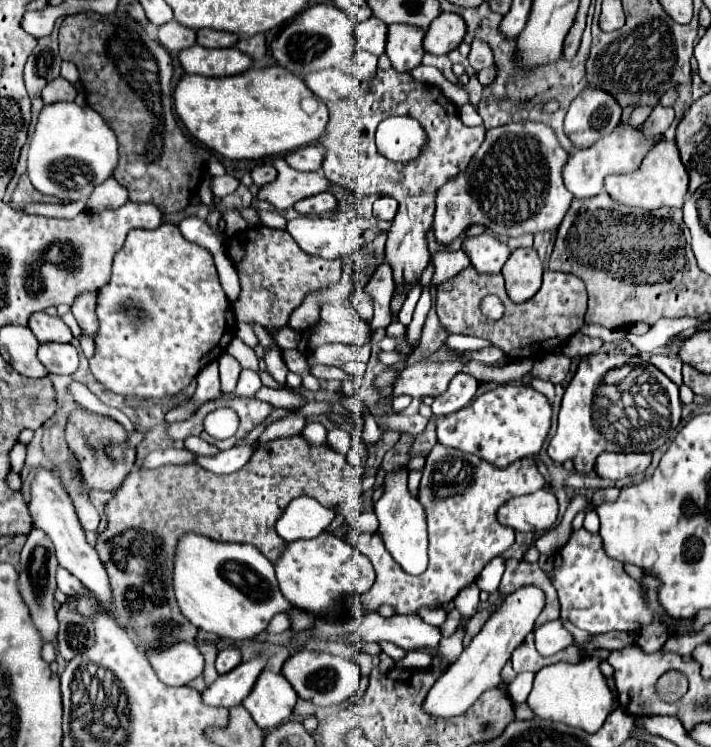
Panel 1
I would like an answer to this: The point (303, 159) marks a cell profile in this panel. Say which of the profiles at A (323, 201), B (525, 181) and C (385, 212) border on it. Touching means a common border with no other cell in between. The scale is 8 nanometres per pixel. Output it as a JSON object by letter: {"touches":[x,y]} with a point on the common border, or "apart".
{"A":"apart","B":"apart","C":"apart"}

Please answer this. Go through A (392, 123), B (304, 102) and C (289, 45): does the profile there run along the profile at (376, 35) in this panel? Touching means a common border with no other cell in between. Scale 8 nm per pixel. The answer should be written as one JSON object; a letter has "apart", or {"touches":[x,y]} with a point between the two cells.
{"A":"apart","B":"apart","C":{"touches":[354,36]}}

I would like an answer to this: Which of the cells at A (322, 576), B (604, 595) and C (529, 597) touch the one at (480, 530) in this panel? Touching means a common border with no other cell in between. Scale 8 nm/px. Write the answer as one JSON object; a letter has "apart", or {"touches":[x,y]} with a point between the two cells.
{"A":{"touches":[372,567]},"B":"apart","C":"apart"}

